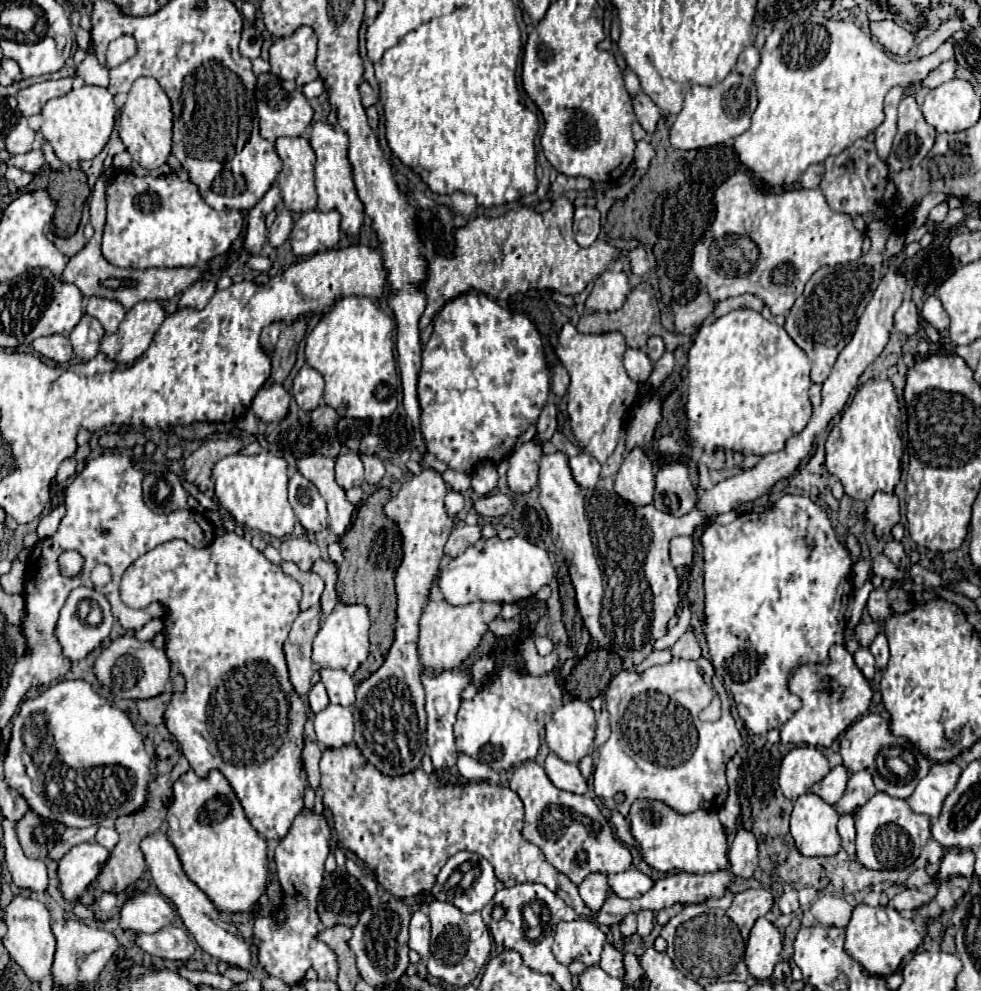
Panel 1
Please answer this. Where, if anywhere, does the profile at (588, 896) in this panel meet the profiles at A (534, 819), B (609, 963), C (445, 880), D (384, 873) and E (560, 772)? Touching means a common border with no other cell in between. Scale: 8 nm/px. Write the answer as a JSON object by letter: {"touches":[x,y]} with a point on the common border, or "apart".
{"A":{"touches":[589,875]},"B":"apart","C":"apart","D":{"touches":[583,900]},"E":"apart"}

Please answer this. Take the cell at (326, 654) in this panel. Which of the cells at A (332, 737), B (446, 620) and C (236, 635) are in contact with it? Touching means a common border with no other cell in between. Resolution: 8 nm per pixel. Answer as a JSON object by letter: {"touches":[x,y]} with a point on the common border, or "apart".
{"A":"apart","B":"apart","C":"apart"}

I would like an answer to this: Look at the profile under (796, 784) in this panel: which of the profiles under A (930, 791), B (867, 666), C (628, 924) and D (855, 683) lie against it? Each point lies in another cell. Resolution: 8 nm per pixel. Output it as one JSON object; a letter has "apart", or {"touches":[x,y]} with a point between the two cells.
{"A":"apart","B":"apart","C":"apart","D":{"touches":[809,745]}}

